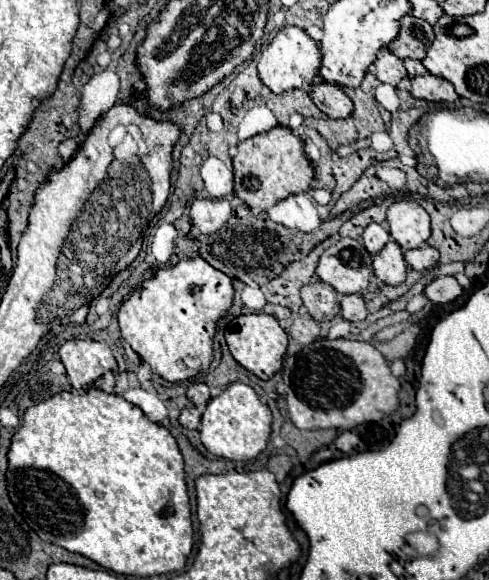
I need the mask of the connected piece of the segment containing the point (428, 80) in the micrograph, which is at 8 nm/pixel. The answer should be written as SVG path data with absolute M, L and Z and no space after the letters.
M422 75L422 77L414 77L412 79L412 91L410 95L414 99L426 99L426 101L456 101L458 95L452 87L452 83L438 79L434 75Z

